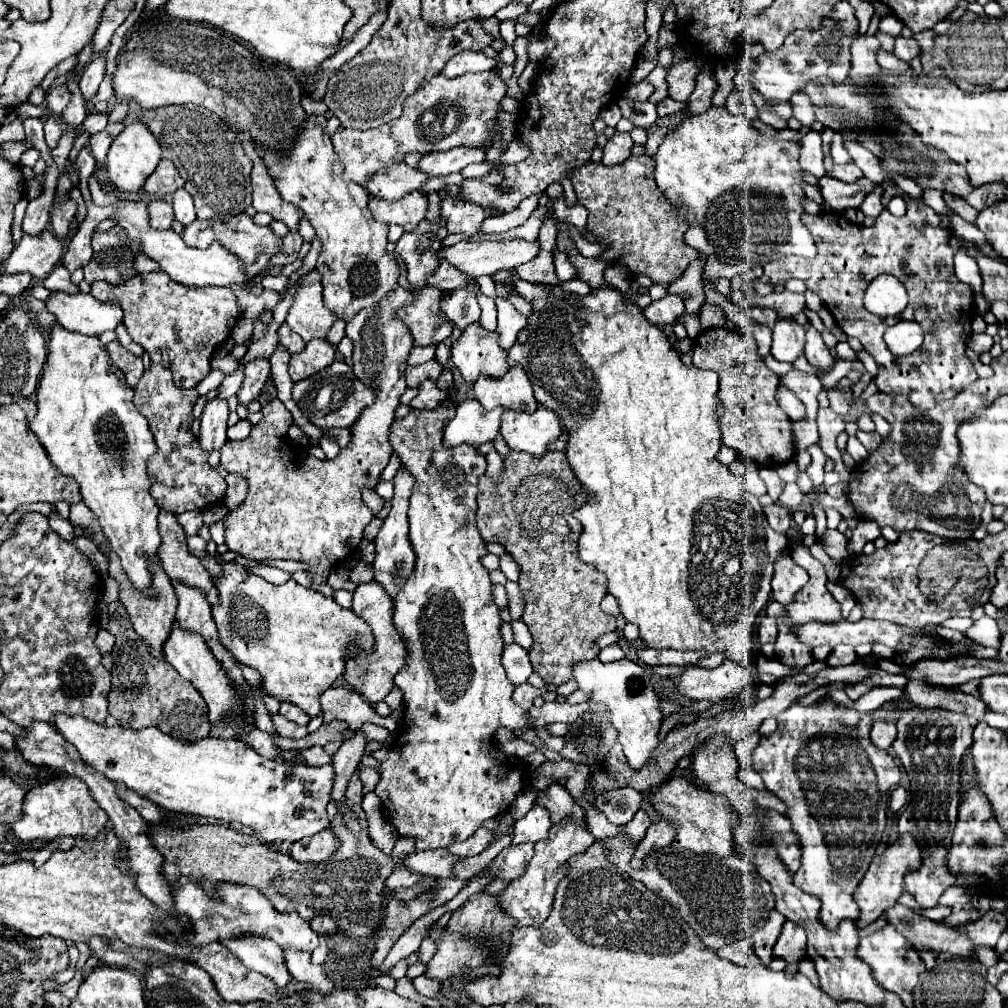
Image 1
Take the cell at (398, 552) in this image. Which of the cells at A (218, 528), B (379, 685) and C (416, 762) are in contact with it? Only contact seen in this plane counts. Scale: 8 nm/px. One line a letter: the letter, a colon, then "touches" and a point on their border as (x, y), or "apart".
A: apart
B: touches (383, 588)
C: touches (409, 528)

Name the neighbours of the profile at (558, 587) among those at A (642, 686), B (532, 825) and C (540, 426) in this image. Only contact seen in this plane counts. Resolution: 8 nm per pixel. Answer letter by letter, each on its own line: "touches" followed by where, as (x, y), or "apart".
A: touches (579, 661)
B: apart
C: touches (529, 453)

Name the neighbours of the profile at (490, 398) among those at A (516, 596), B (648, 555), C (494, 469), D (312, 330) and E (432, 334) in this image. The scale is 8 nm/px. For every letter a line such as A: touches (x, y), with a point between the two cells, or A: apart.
A: apart
B: touches (528, 379)
C: apart
D: apart
E: apart

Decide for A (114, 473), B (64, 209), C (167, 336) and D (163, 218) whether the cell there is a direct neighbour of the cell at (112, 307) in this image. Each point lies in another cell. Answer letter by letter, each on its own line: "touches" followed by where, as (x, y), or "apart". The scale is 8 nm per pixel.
A: touches (75, 332)
B: apart
C: touches (121, 308)
D: apart

